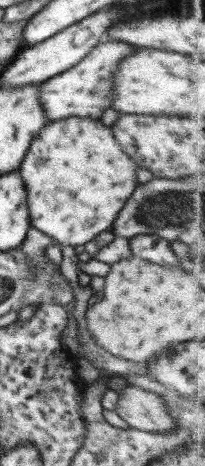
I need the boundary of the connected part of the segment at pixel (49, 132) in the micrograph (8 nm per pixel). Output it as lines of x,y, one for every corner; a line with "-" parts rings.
70,117
64,118
64,120
54,120
54,122
49,122
38,135
33,139
33,142
30,143
30,147
28,148
28,153
26,157
23,159
21,166
19,167
19,174
23,179
23,184
26,186
26,202
28,202
28,215
30,219
30,224
32,224
32,228
36,228
36,230
40,230
42,234
46,234
46,236
50,236
52,238
52,242
54,245
61,246
72,246
72,248
76,248
76,246
82,246
82,244
86,244
86,242
90,242
93,238
98,236
100,232
104,232
104,230
109,230
113,225
112,222
116,220
116,216
118,216
118,212
122,210
122,206
126,204
126,200
130,198
130,195
134,192
134,189
138,186
138,180
136,179
138,164
132,161
130,158
126,158
126,154
122,154
122,150
120,150
120,146
115,142
115,139
112,137
112,128
110,126
104,125
100,122
100,119
94,118
78,118
78,117

